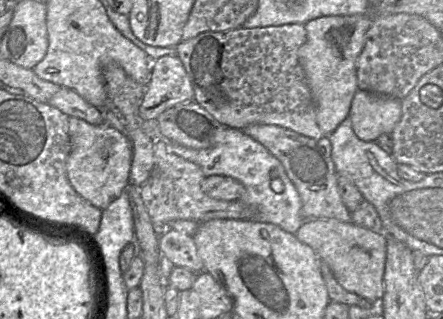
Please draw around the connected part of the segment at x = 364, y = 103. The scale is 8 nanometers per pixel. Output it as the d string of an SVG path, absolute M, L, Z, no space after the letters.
M358 89L351 102L348 115L355 134L364 141L375 141L380 135L391 134L402 116L401 100Z

